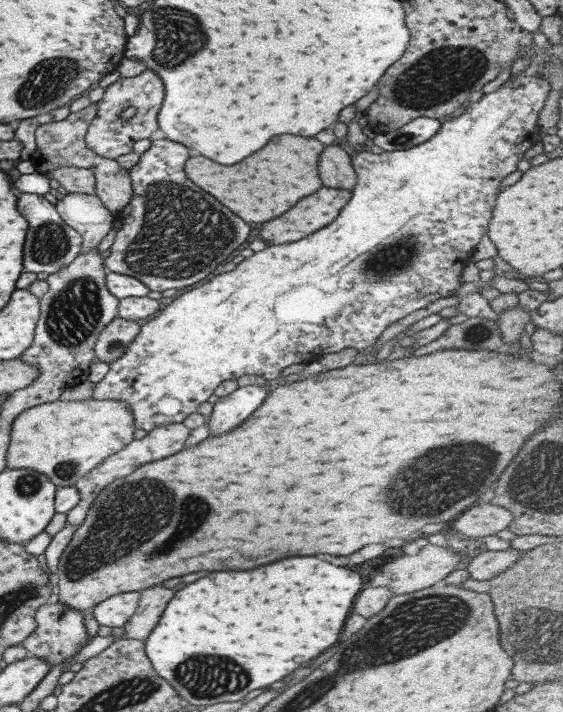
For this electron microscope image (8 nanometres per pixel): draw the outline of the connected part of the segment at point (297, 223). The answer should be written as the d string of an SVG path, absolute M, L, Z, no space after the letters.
M319 188L317 192L301 198L301 202L297 202L297 208L293 206L291 210L287 210L285 214L281 214L279 218L275 220L269 220L269 222L263 222L261 228L259 228L259 238L263 242L269 242L269 244L285 244L285 242L295 242L323 226L327 226L335 216L337 212L345 206L350 199L349 190L329 190L329 188Z

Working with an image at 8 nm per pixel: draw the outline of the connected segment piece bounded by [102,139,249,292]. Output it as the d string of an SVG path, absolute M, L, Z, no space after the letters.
M153 139L139 160L127 169L131 198L116 214L121 228L108 248L109 256L102 262L107 271L137 278L155 292L183 288L223 265L229 254L249 236L249 226L241 218L189 182L184 173L187 158L185 146L167 139Z

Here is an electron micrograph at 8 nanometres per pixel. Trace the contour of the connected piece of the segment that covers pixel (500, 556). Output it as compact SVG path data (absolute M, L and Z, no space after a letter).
M513 548L501 551L486 550L479 553L466 566L469 578L471 580L489 580L509 568L523 553L523 551Z

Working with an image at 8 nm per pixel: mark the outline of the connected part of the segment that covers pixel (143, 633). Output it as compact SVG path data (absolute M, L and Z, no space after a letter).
M149 586L141 591L137 608L133 615L123 625L123 639L144 641L153 626L157 624L165 604L173 596L171 590L165 590L161 586Z

